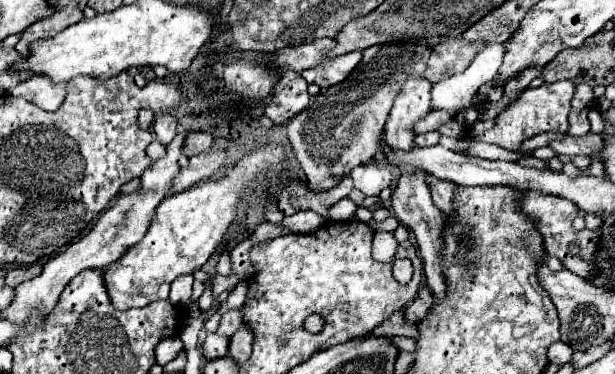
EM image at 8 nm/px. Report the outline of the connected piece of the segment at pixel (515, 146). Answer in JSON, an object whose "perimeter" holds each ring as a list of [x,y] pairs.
{"perimeter":[[[560,80],[554,84],[542,84],[538,88],[528,88],[522,92],[520,100],[512,102],[510,108],[498,114],[496,124],[492,130],[486,130],[478,140],[488,142],[488,144],[498,144],[509,151],[520,150],[520,144],[536,134],[542,132],[568,132],[568,112],[570,112],[570,102],[574,96],[574,82]]]}

